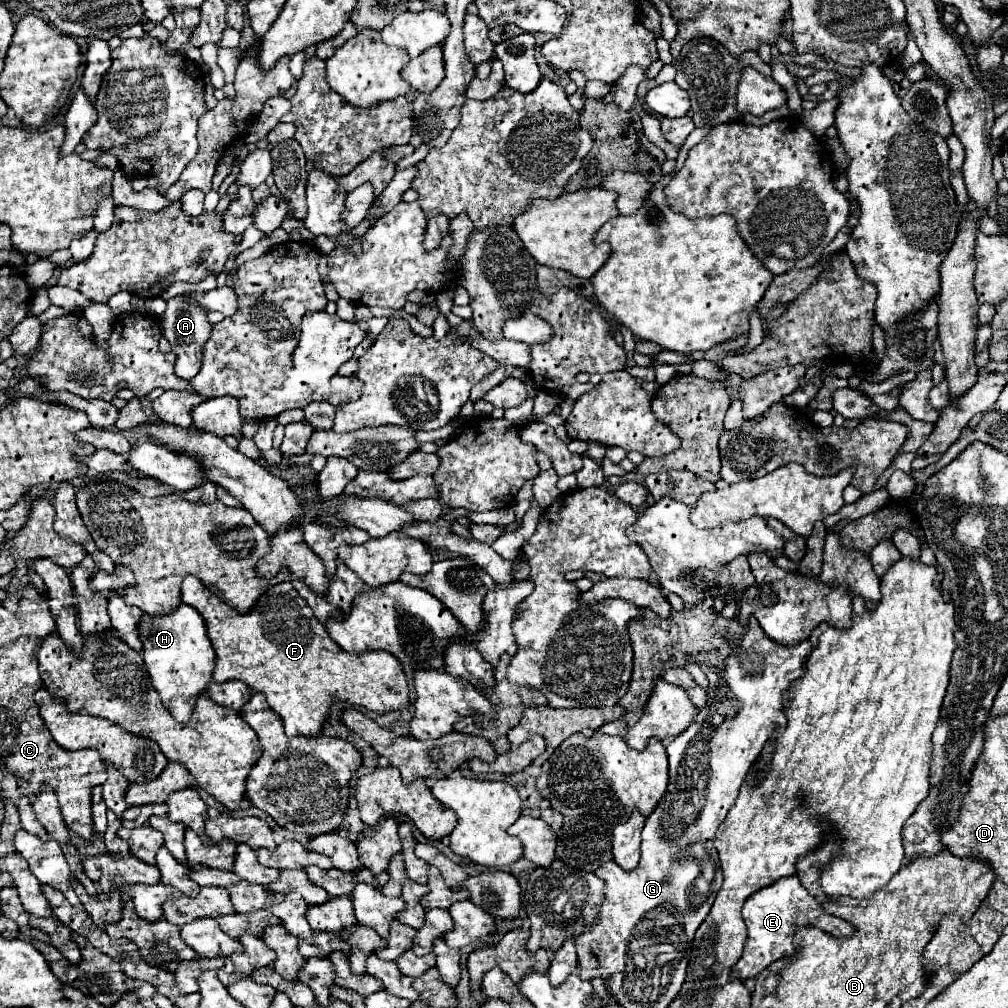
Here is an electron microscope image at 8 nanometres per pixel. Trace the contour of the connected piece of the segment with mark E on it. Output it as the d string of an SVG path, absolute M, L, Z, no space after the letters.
M797 876L781 878L775 884L751 894L743 904L743 920L747 924L749 938L747 938L743 956L733 966L733 972L731 972L731 978L737 978L741 982L749 980L749 978L757 978L769 964L773 964L781 958L791 958L795 954L793 936L801 928L813 926L813 928L825 930L833 938L851 936L855 930L853 924L825 912L821 908L821 904L803 888L803 884L799 882Z

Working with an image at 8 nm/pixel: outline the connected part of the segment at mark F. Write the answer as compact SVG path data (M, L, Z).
M187 576L183 580L181 592L183 592L183 602L195 608L207 624L207 634L217 652L213 680L219 684L227 680L241 680L253 692L263 692L267 696L269 706L283 718L287 736L309 736L309 738L319 736L323 732L323 724L329 718L331 704L335 702L349 702L353 706L363 706L379 714L387 714L393 710L407 710L409 684L401 662L393 654L383 650L365 652L361 656L341 650L339 644L335 644L327 636L325 624L321 624L313 616L313 610L297 594L291 582L273 586L271 594L263 594L257 606L249 614L237 614L235 610L231 610L225 602L217 600L217 596L213 596L195 576Z

